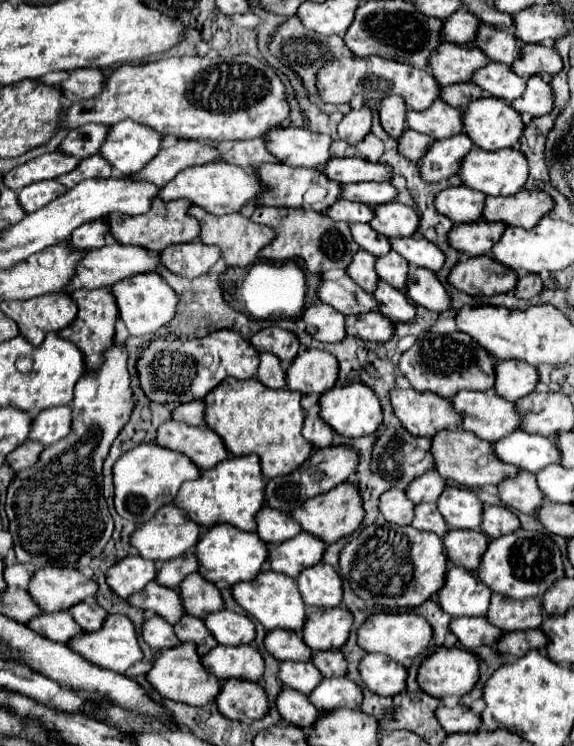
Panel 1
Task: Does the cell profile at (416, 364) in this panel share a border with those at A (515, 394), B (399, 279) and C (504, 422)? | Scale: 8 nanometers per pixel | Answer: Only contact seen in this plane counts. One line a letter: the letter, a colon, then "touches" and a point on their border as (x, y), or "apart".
A: touches (495, 373)
B: apart
C: touches (471, 390)

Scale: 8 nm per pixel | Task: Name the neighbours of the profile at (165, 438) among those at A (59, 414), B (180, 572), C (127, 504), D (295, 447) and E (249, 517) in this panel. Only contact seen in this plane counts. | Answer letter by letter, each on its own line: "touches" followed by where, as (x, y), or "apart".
A: apart
B: apart
C: touches (179, 452)
D: touches (220, 437)
E: touches (216, 464)

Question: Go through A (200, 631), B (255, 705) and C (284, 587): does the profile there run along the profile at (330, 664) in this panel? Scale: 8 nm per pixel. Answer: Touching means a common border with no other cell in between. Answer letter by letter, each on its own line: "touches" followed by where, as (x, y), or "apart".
A: apart
B: apart
C: apart

